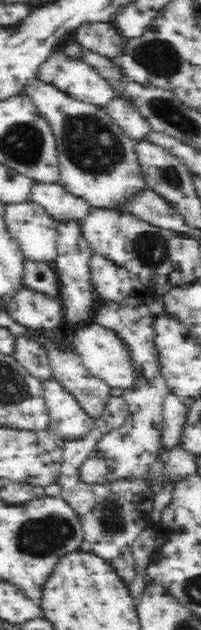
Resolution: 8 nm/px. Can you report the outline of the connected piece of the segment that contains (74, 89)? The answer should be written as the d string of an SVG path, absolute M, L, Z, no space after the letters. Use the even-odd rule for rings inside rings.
M60 49L40 65L37 79L65 90L80 101L106 107L116 98L112 86L88 63L68 57Z

